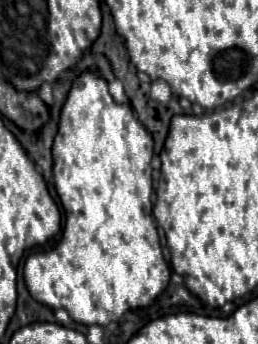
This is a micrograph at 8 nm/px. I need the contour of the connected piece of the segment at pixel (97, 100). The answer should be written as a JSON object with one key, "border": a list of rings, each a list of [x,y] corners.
{"border":[[[91,72],[81,74],[63,104],[59,132],[53,144],[53,178],[67,216],[65,230],[55,248],[32,253],[23,268],[26,287],[37,302],[53,310],[67,310],[75,322],[107,326],[109,322],[121,322],[127,310],[147,308],[167,288],[171,270],[163,258],[151,212],[151,158],[153,138],[137,122],[131,108],[113,102],[103,78]]]}

